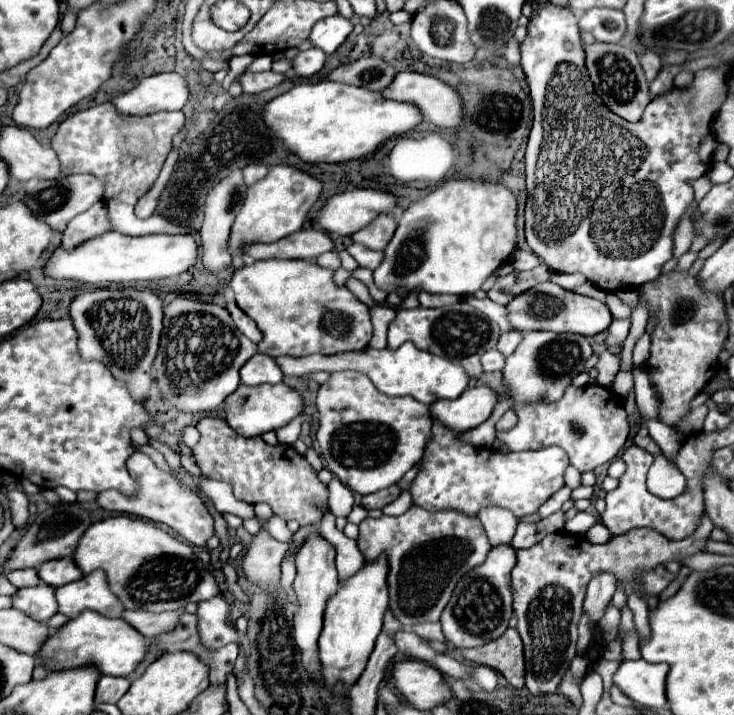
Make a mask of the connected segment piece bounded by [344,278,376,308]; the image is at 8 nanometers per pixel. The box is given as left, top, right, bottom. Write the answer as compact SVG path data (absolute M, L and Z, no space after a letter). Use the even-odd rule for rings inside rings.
M348 278L346 280L346 284L344 284L360 302L364 302L368 308L374 308L376 304L374 304L374 300L370 298L370 294L368 294L368 288L360 282L360 280L356 280L356 278Z

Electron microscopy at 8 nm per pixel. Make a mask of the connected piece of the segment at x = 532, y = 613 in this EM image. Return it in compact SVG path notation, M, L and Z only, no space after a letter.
M702 514L700 526L696 532L684 540L668 540L656 530L650 528L636 528L622 536L614 536L606 544L592 544L586 540L584 534L570 534L570 532L556 532L544 536L540 544L534 544L526 550L516 550L516 566L512 570L512 594L514 594L514 614L518 618L518 634L524 642L524 656L526 656L526 688L532 694L554 694L564 678L564 674L570 668L572 658L576 656L576 640L578 640L578 622L582 618L582 602L586 596L588 582L598 572L612 572L616 580L624 586L626 594L634 592L636 580L648 572L654 570L658 564L668 560L682 560L688 554L696 554L704 546L704 538L712 532L714 524L708 518L708 514Z

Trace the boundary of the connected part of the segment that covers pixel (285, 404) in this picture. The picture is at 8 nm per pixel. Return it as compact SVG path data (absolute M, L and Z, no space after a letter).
M284 382L280 384L258 384L258 386L244 386L240 384L236 392L224 400L224 412L226 412L226 422L242 436L252 438L260 436L270 430L278 430L284 424L288 424L292 418L296 418L302 412L302 396L288 388Z

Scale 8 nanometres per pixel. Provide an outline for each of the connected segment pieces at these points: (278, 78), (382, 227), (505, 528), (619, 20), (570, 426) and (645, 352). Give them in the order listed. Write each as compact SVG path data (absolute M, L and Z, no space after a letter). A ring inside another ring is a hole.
M268 70L268 72L244 72L244 74L240 74L240 78L238 78L244 94L264 92L264 90L268 90L268 88L278 86L282 80L284 80L284 74L276 74L276 72L272 72L272 70Z
M380 216L370 226L352 234L352 242L364 244L370 250L384 250L394 230L396 230L396 220L390 216Z
M484 508L478 518L480 518L492 546L512 542L512 536L514 536L516 524L518 524L518 518L512 512L504 510L504 508Z
M594 8L580 16L580 30L590 32L598 42L620 42L626 34L626 22L622 10Z
M598 384L582 388L568 386L564 396L556 402L518 404L516 414L518 424L510 432L496 432L496 440L508 446L508 450L540 450L546 446L560 446L568 454L570 464L574 464L580 472L612 462L630 434L628 414L620 406L620 398L612 390Z
M644 334L638 342L636 342L636 348L634 348L634 367L642 367L646 364L650 356L650 336Z

